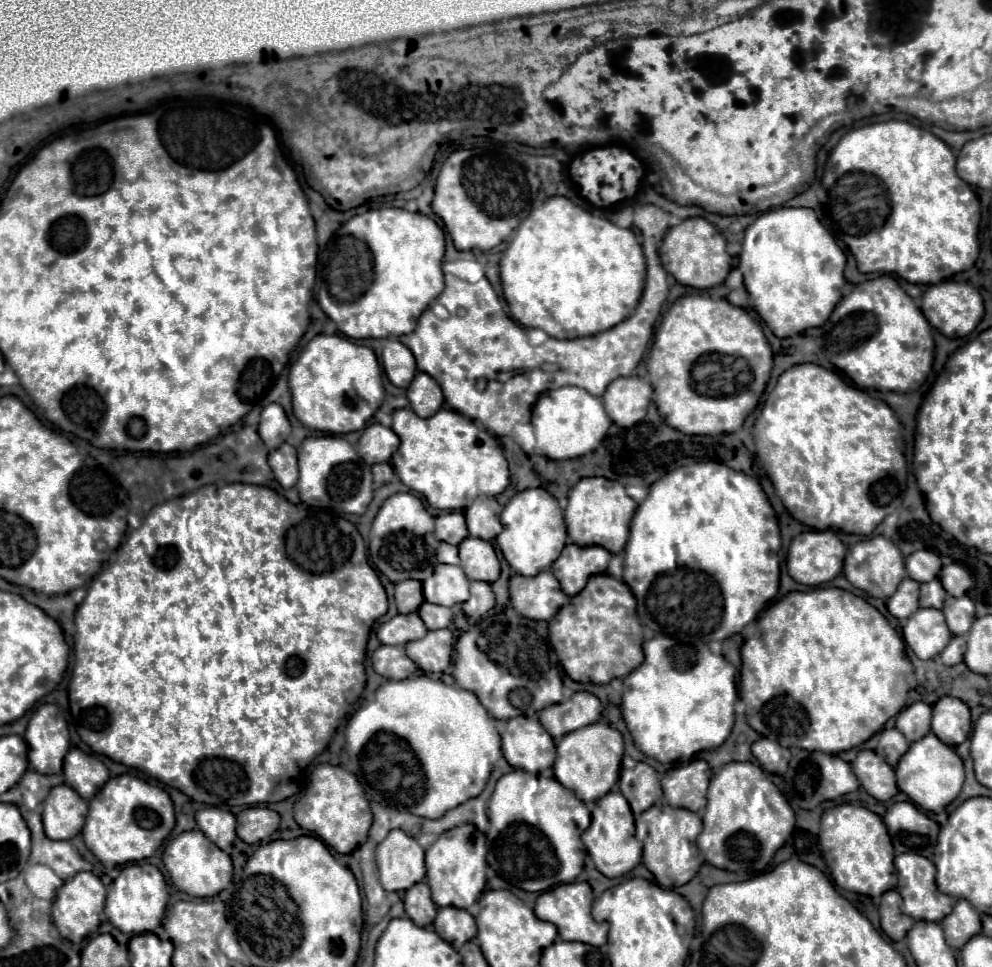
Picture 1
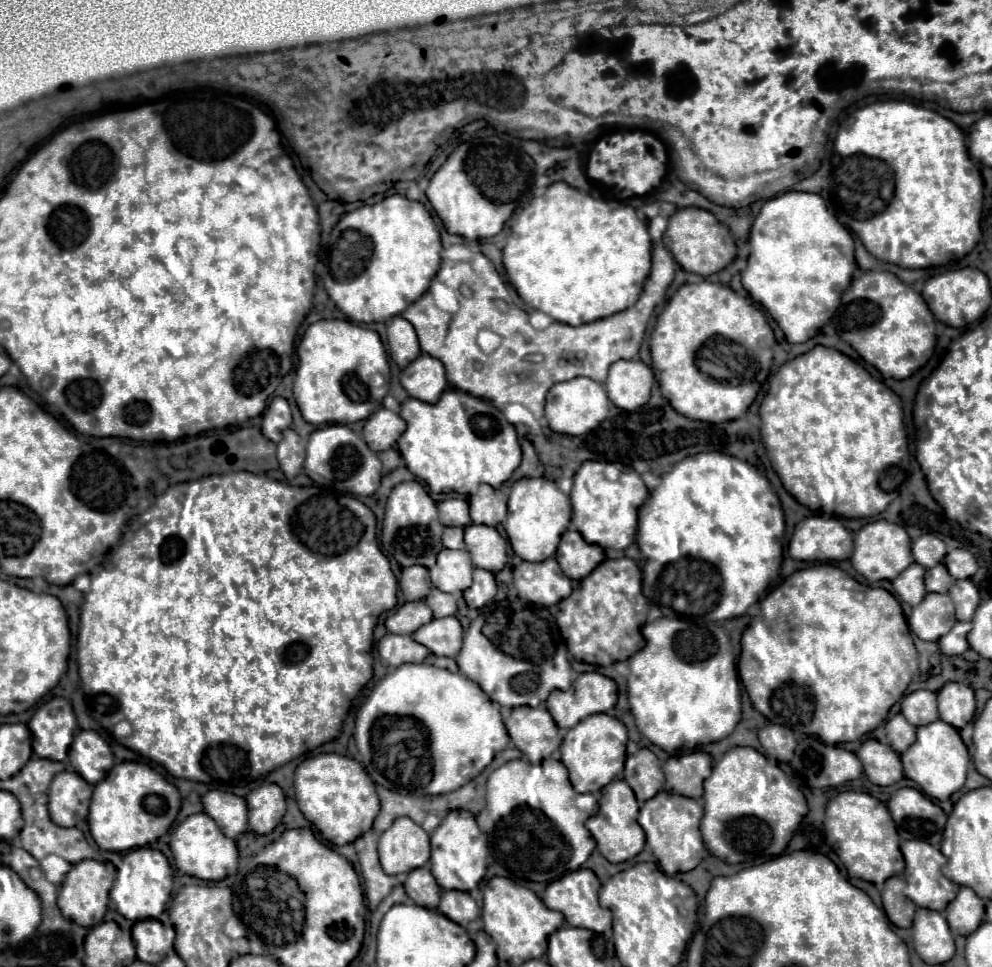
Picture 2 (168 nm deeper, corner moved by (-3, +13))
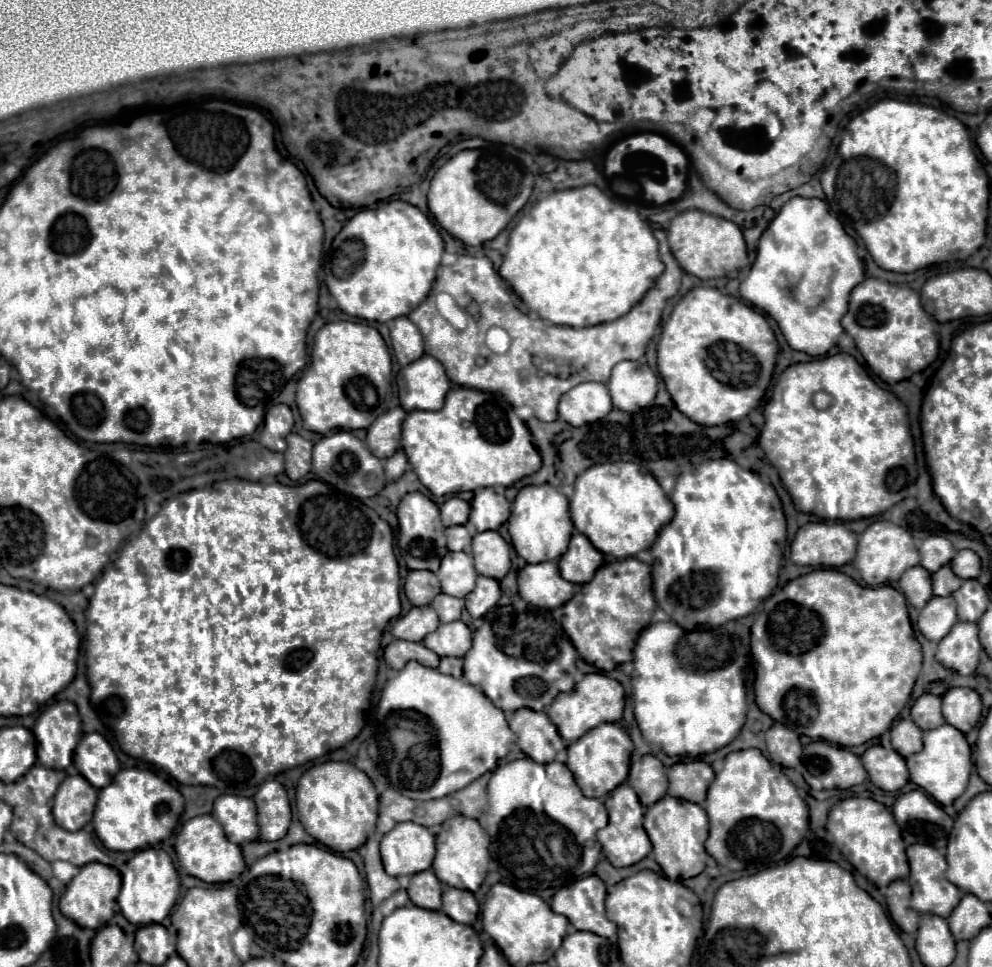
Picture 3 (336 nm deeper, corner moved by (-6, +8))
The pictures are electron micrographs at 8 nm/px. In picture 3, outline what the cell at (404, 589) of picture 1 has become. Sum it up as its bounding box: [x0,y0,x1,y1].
[404,571,440,605]

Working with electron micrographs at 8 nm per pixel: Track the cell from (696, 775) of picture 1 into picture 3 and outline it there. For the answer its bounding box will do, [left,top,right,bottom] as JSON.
[668,761,714,805]

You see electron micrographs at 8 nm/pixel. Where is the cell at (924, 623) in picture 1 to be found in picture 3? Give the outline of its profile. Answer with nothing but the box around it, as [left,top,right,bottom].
[918,597,958,641]

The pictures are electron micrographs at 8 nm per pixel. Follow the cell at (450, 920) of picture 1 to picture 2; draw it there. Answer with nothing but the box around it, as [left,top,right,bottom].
[439,890,479,924]

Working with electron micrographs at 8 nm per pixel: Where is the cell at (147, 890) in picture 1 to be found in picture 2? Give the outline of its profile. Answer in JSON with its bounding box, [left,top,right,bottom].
[109,848,173,922]

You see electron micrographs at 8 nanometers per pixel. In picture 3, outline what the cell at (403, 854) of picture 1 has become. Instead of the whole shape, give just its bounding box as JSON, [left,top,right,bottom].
[380,823,436,875]

